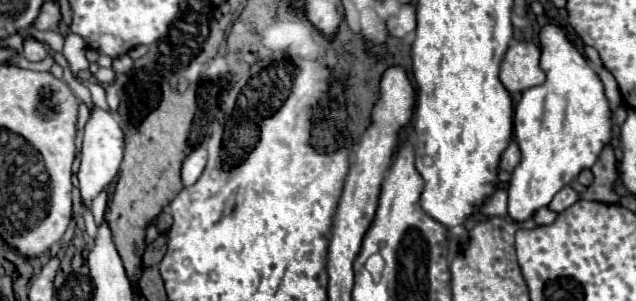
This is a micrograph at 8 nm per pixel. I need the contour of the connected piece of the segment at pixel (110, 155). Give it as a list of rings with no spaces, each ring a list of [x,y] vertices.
[[[93,106],[89,112],[89,120],[83,128],[83,146],[81,146],[81,166],[79,166],[79,190],[81,198],[89,204],[103,188],[107,188],[119,172],[119,164],[123,160],[123,130],[119,122],[99,106]]]

